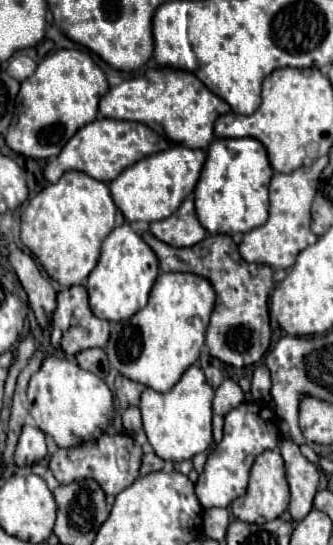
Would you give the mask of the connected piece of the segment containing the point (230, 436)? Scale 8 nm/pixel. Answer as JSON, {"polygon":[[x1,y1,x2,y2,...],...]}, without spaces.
{"polygon":[[242,403,238,409,232,409,224,417,224,437,222,443,208,455,204,473,198,477,196,495,204,509,210,507,228,507,236,497,246,493,248,471,256,459,266,449,278,449,280,433,274,411,268,407,268,415,262,413,258,403]]}

